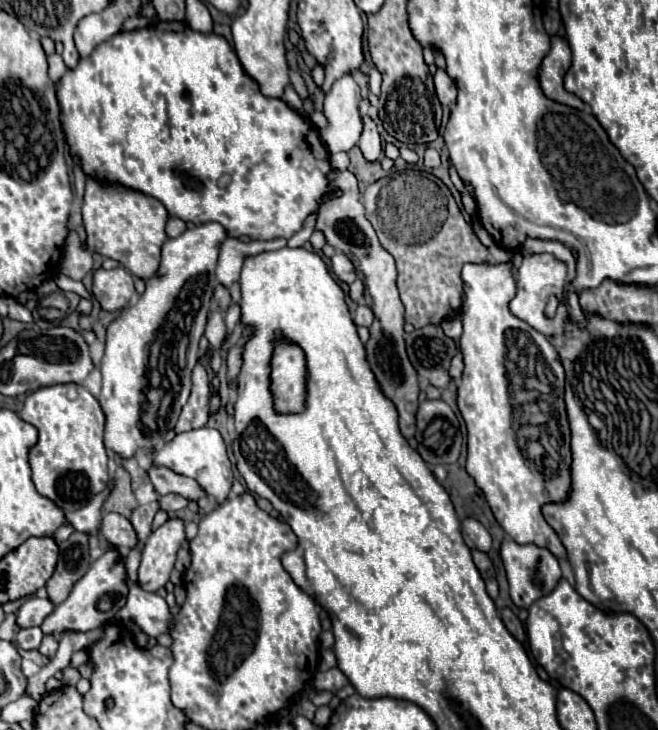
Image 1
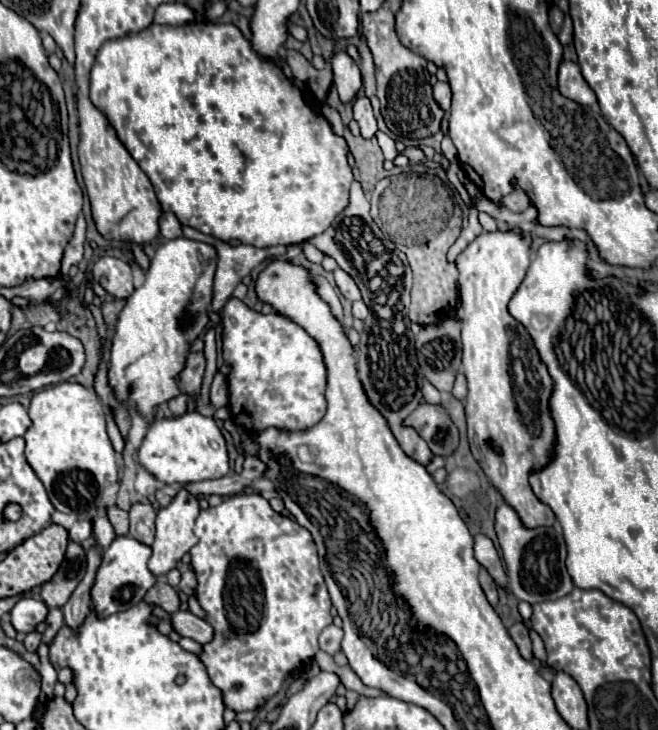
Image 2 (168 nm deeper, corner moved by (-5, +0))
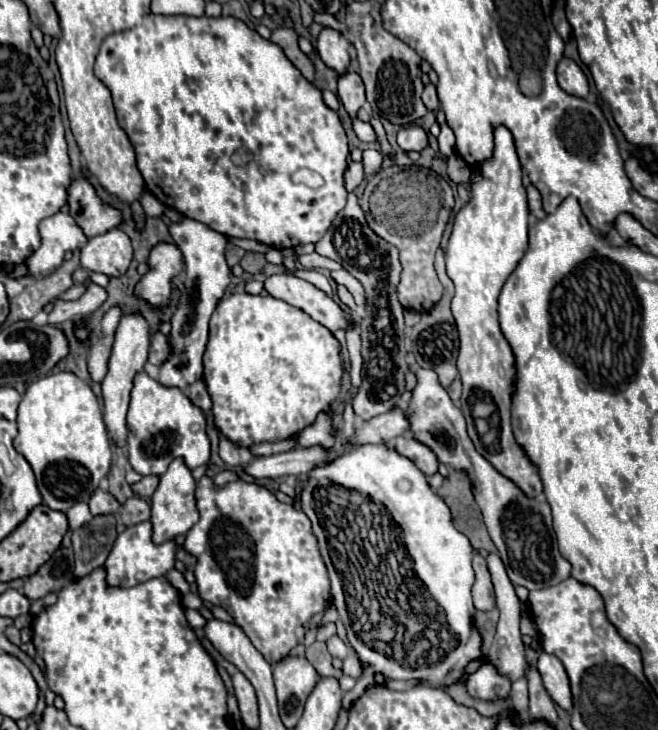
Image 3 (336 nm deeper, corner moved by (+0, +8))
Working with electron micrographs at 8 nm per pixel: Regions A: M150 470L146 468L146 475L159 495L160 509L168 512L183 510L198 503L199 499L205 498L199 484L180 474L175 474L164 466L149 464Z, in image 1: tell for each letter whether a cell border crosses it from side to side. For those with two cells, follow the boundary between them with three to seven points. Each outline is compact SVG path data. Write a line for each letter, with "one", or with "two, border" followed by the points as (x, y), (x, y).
A: two, border (159, 496), (166, 493), (178, 493), (187, 497), (192, 503)

